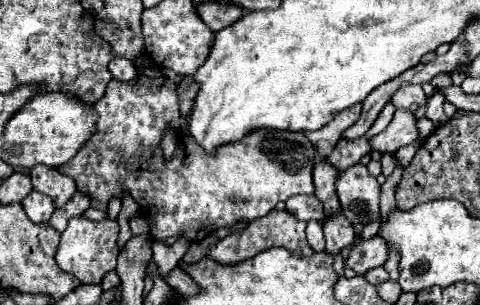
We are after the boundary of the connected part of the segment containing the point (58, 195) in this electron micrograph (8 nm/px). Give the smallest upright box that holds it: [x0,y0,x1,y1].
[30,165,76,207]

